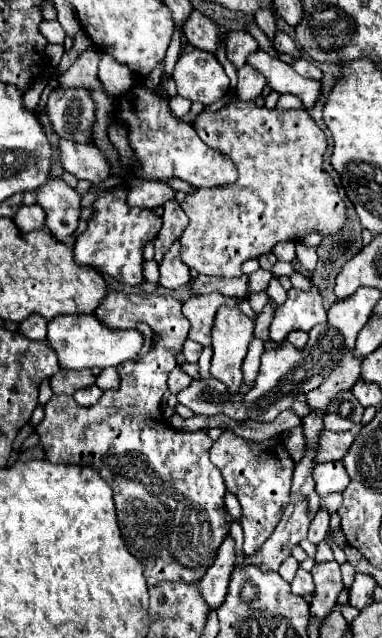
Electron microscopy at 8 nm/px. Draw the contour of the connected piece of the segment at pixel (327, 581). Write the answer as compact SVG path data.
M335 560L315 564L311 570L311 576L315 580L315 596L311 600L311 614L325 618L335 608L337 596L343 590L339 564Z

